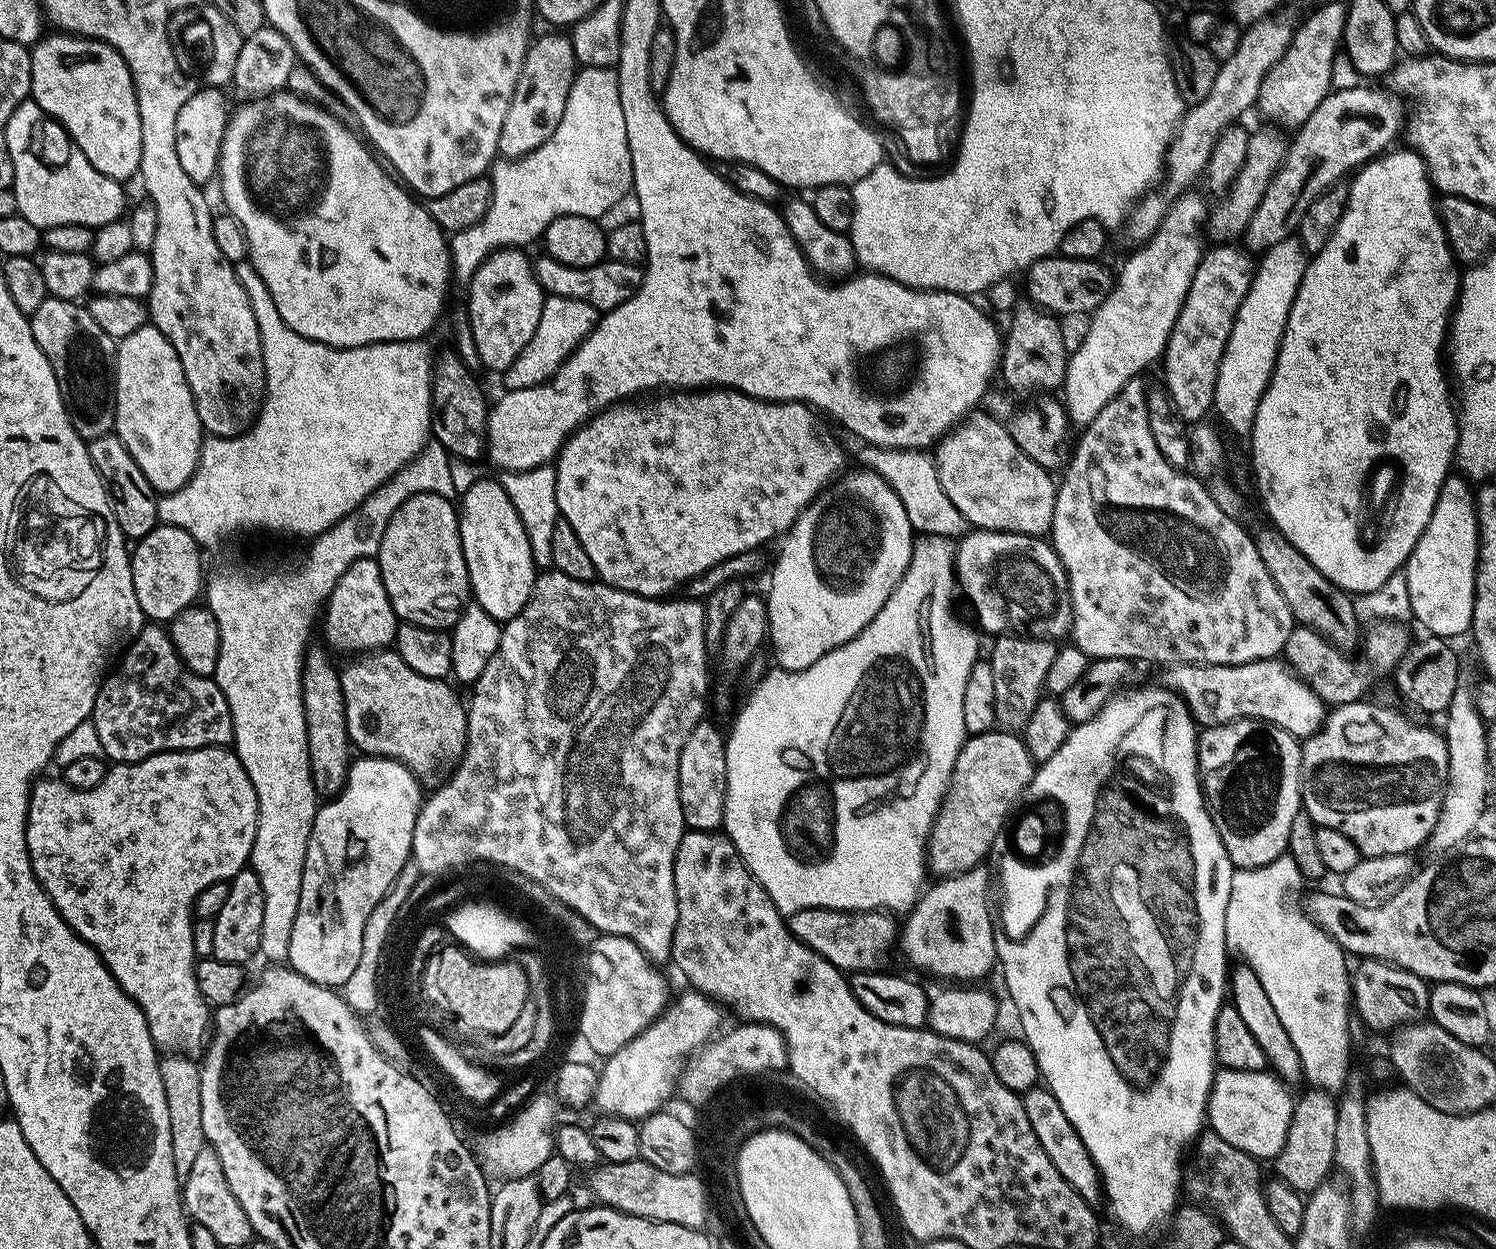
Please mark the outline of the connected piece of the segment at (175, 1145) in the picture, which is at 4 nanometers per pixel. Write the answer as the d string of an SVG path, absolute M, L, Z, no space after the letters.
M165 1053L159 1062L162 1088L166 1095L169 1111L171 1150L173 1151L174 1172L183 1184L189 1177L199 1151L205 1148L207 1140L202 1129L201 1074L199 1063L180 1053Z

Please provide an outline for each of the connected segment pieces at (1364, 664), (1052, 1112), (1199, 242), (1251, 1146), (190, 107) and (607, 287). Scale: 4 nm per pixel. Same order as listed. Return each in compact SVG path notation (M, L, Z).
M1374 620L1367 625L1362 636L1364 661L1351 660L1351 655L1335 648L1325 636L1318 634L1312 628L1303 626L1293 627L1290 638L1286 638L1282 656L1289 668L1297 676L1303 678L1323 700L1325 705L1353 704L1365 699L1372 688L1372 679L1375 676L1384 676L1395 673L1400 665L1400 659L1406 654L1410 637L1408 637L1407 623L1398 620Z
M1037 1086L1023 1095L1026 1116L1030 1119L1030 1126L1034 1129L1035 1137L1046 1151L1050 1162L1054 1163L1055 1169L1062 1174L1062 1178L1069 1182L1084 1201L1091 1205L1097 1205L1102 1198L1102 1181L1100 1172L1094 1166L1085 1143L1078 1137L1073 1124L1062 1111L1062 1106L1054 1098L1054 1094L1044 1086Z
M1189 190L1180 195L1166 210L1166 218L1150 239L1140 248L1115 277L1107 298L1091 313L1084 341L1075 345L1068 357L1068 369L1062 385L1062 403L1073 425L1087 426L1098 418L1102 406L1110 402L1126 386L1137 379L1152 363L1163 357L1174 322L1186 302L1194 270L1206 251L1206 225L1210 211L1203 191Z
M1221 1067L1212 1079L1212 1089L1208 1095L1207 1127L1216 1132L1218 1138L1230 1142L1230 1146L1238 1146L1238 1150L1255 1156L1257 1161L1271 1161L1282 1150L1283 1144L1286 1142L1287 1131L1290 1130L1294 1096L1288 1092L1291 1092L1289 1085L1271 1071L1247 1072Z
M211 86L197 87L196 93L182 105L182 111L178 113L178 126L174 133L174 143L178 145L178 162L182 170L186 170L190 182L201 186L208 186L211 180L213 183L220 170L222 138L230 115L224 94L221 89Z
M541 254L540 257L535 257L534 267L538 282L548 296L588 300L590 306L594 306L597 313L600 314L614 310L618 306L622 306L622 302L634 298L634 294L638 294L644 281L644 270L641 265L607 258L601 264L595 264L589 268L579 268L578 266L566 266L552 256Z

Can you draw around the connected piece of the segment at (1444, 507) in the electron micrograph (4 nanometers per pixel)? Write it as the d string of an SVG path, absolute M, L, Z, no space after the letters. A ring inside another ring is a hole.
M1450 474L1442 482L1442 490L1438 494L1438 502L1434 506L1434 510L1430 514L1430 522L1426 522L1426 530L1422 530L1422 534L1418 538L1418 542L1414 546L1414 550L1410 554L1407 564L1404 565L1402 571L1406 578L1406 586L1410 590L1410 606L1412 607L1412 620L1420 623L1425 633L1434 636L1443 636L1445 638L1453 638L1452 636L1460 636L1469 631L1472 626L1472 615L1474 614L1474 594L1476 593L1476 559L1480 553L1480 531L1478 530L1478 518L1476 517L1476 497L1474 488L1471 483L1463 475Z

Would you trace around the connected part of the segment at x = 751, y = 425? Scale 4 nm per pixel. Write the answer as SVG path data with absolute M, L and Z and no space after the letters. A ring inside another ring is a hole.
M715 386L707 390L676 390L671 394L660 394L657 400L652 400L649 404L636 404L640 402L621 402L619 404L612 405L611 408L605 408L603 412L593 416L592 419L587 420L583 426L577 428L571 436L568 437L568 441L564 443L560 448L560 454L554 461L554 467L556 469L556 501L558 502L558 510L560 516L566 522L570 522L570 526L574 526L574 534L578 534L578 542L582 542L582 546L586 550L587 556L590 557L590 562L594 562L594 570L597 577L603 583L609 584L612 588L621 588L627 592L633 592L639 596L651 596L653 598L664 598L672 592L675 588L680 588L687 585L689 582L696 579L696 577L702 575L706 570L710 570L714 566L718 566L723 560L734 558L735 555L742 554L744 551L754 551L764 546L767 540L772 540L783 537L787 533L788 529L792 527L792 523L802 514L802 510L811 500L816 499L833 480L837 479L845 471L846 465L844 465L844 448L831 436L830 433L820 433L820 428L816 425L816 419L818 419L817 413L813 409L809 408L807 404L799 402L781 402L779 400L759 400L753 396L747 396L744 392L738 392L734 388L717 388Z

